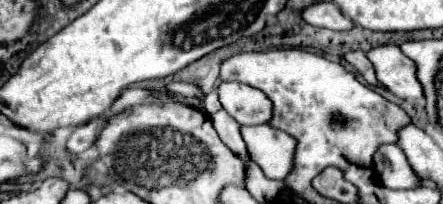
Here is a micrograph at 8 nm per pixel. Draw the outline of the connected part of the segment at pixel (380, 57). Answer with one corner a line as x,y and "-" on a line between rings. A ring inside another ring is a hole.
396,45
370,49
366,55
376,69
378,81
394,95
402,99
424,99
424,89
416,77
416,65

